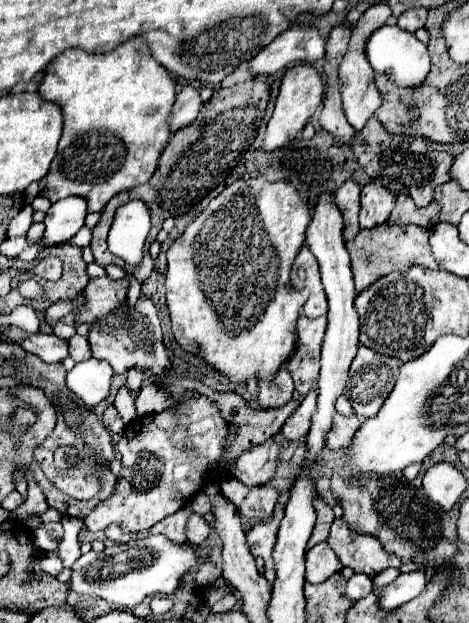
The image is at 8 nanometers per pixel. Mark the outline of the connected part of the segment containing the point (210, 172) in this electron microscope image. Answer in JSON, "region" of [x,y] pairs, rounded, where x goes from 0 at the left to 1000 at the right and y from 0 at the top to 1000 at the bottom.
{"region":[[[542,127],[507,133],[486,143],[469,143],[448,156],[448,162],[431,169],[426,185],[418,188],[414,197],[367,213],[350,246],[341,249],[337,271],[324,281],[324,287],[290,303],[239,316],[239,323],[230,323],[230,329],[222,332],[213,355],[196,368],[192,400],[200,406],[200,419],[217,429],[226,429],[230,422],[252,422],[252,416],[239,413],[239,406],[230,406],[226,396],[230,361],[239,358],[239,342],[247,329],[277,323],[281,316],[316,323],[316,335],[324,342],[324,374],[316,377],[316,390],[324,390],[337,371],[345,368],[345,358],[358,348],[384,348],[401,342],[418,326],[426,326],[426,316],[439,316],[452,303],[473,297],[478,287],[490,281],[490,274],[503,268],[503,262],[516,255],[525,239],[537,233],[537,220],[546,220],[550,201],[571,169],[571,149],[576,149],[571,133]]]}

